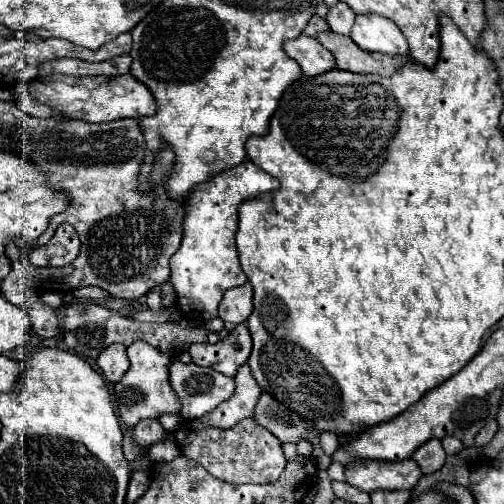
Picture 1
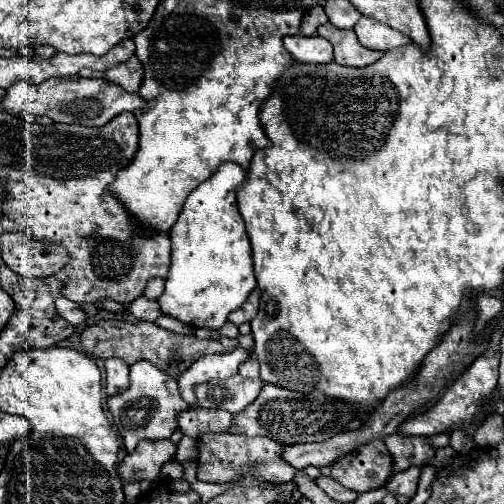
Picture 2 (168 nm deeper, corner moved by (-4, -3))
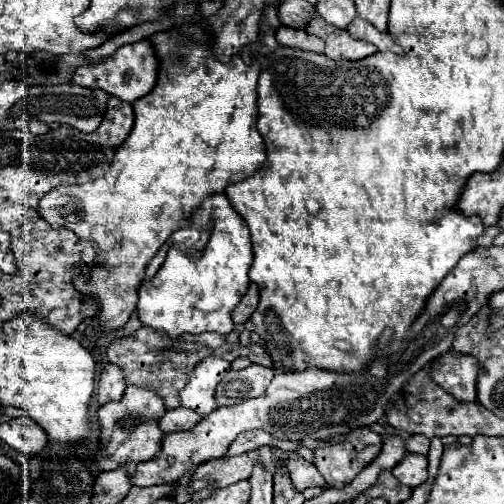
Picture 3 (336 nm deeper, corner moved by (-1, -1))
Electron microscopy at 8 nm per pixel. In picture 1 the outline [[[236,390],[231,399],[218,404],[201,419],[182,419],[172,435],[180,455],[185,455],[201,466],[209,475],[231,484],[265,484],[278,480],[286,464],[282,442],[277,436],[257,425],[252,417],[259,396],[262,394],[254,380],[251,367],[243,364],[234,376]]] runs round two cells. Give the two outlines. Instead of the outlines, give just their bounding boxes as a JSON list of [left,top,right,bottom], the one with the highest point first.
[[200,363,262,430],[172,416,286,484]]

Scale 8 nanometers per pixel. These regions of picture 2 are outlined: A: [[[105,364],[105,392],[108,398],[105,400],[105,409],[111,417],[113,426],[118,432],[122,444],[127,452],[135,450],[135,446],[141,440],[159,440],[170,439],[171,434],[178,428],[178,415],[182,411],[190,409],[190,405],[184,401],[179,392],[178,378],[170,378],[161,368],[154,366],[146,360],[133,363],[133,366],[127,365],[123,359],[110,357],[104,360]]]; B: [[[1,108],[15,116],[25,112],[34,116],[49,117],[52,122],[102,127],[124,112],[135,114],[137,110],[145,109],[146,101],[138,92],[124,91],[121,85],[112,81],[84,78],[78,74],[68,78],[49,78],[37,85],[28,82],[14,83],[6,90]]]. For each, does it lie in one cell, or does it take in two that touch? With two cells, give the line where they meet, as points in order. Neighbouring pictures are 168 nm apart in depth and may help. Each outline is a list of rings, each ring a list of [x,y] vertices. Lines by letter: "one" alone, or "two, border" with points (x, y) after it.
A: two, border (130, 366), (128, 386), (120, 393), (108, 396)
B: one

